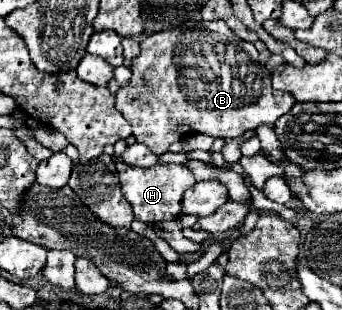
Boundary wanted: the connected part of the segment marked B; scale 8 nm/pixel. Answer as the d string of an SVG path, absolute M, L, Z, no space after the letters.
M198 24L188 30L162 30L154 32L140 42L140 56L132 62L132 80L116 94L116 108L130 122L132 134L138 142L150 146L154 154L164 154L172 142L180 136L198 132L218 138L234 138L246 130L254 130L260 124L274 124L294 106L294 96L274 90L270 76L254 76L258 68L264 68L258 60L258 50L242 40L232 40L224 32L210 32L210 26Z

